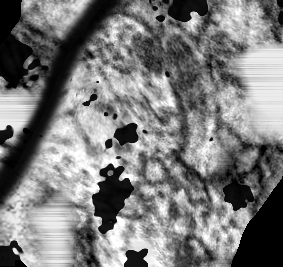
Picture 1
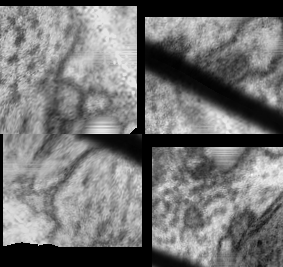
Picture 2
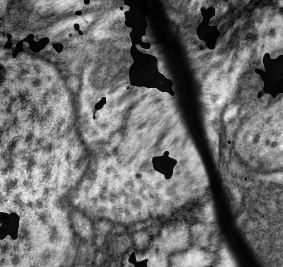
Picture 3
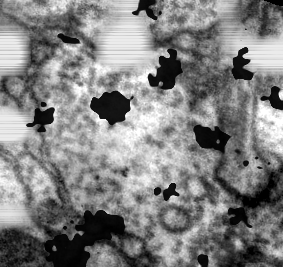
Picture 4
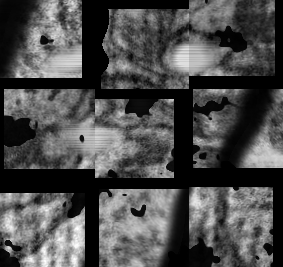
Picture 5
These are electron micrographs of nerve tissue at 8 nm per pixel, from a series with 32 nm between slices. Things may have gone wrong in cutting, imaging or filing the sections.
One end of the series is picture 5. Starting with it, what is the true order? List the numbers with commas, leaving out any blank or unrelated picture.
5, 3, 2, 4, 1

